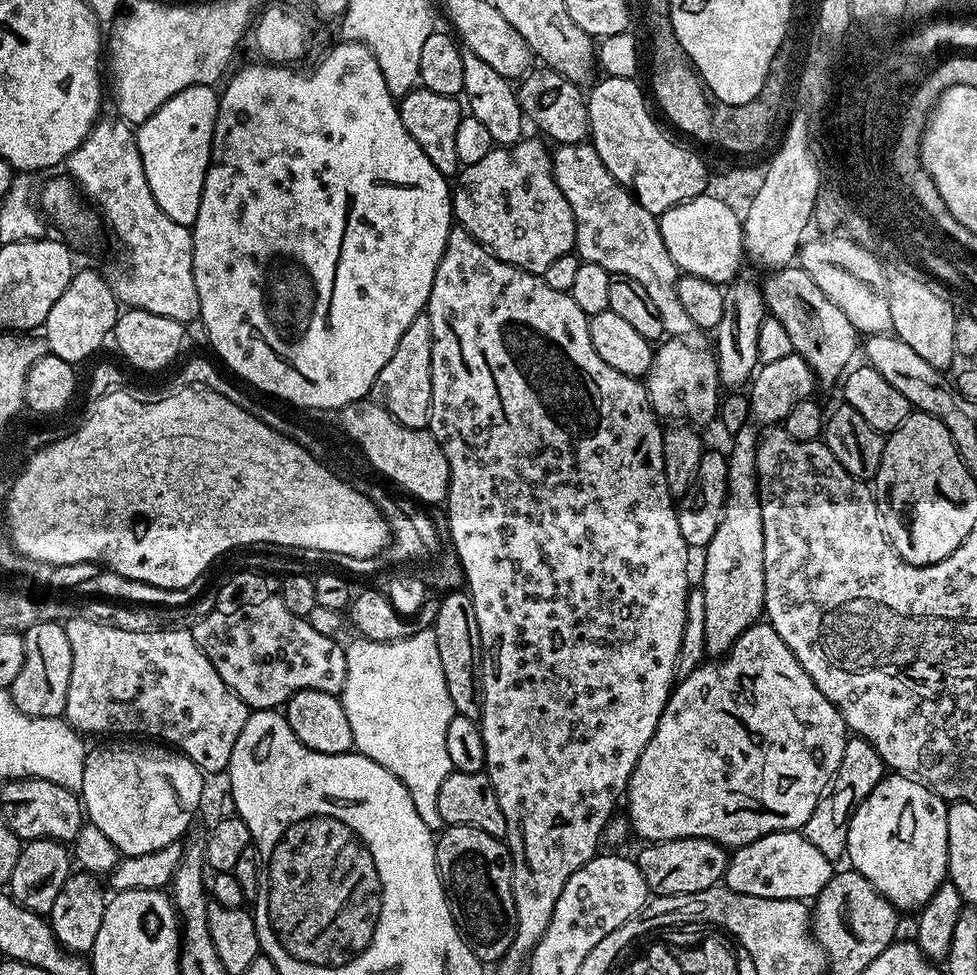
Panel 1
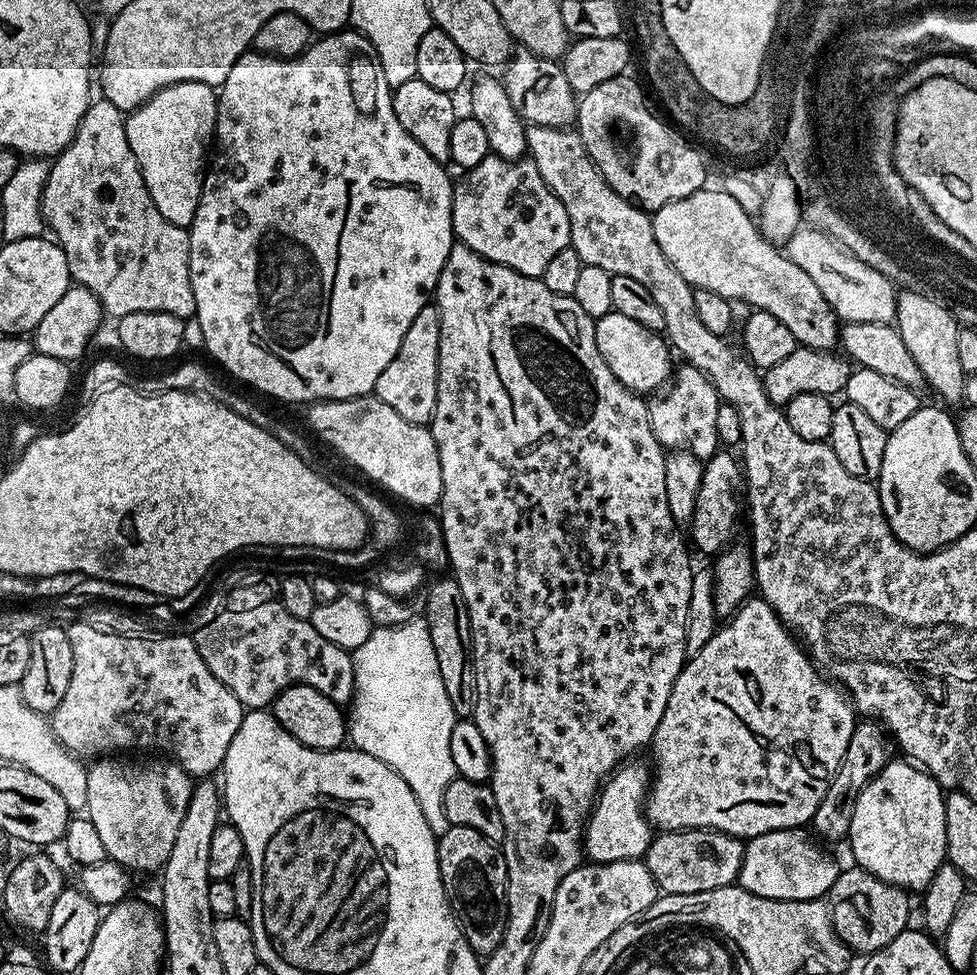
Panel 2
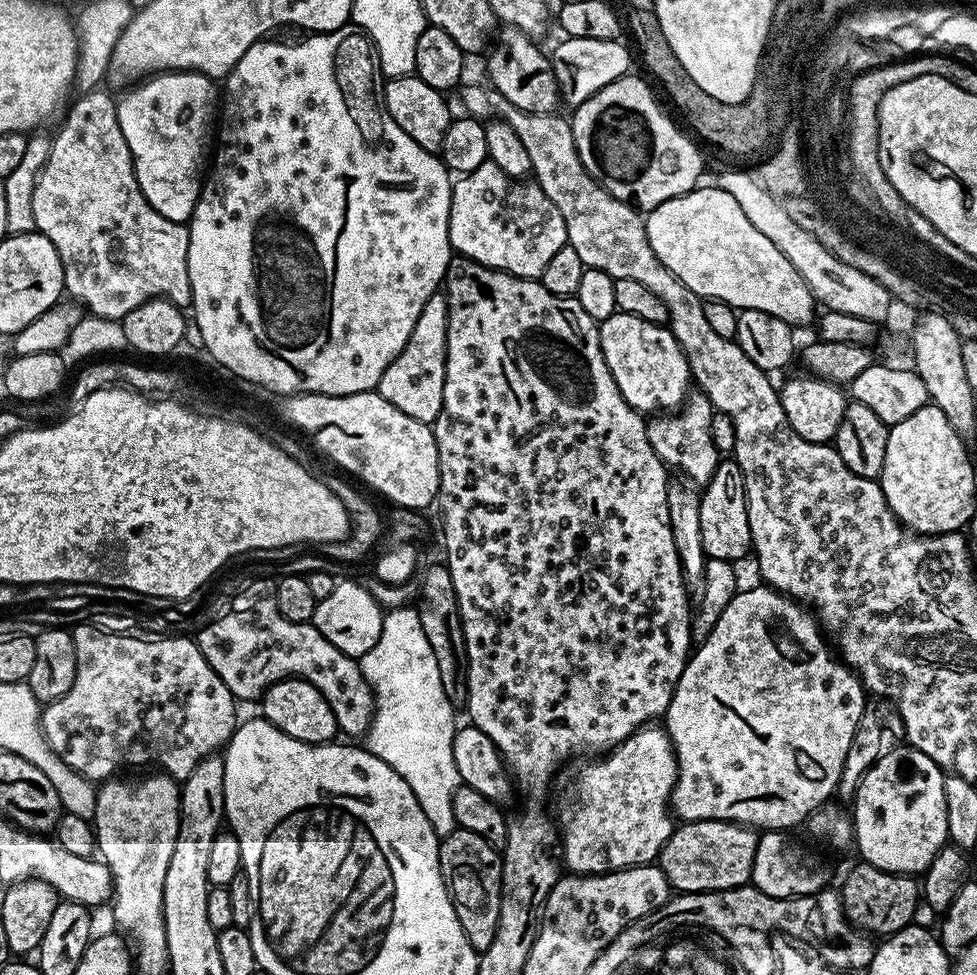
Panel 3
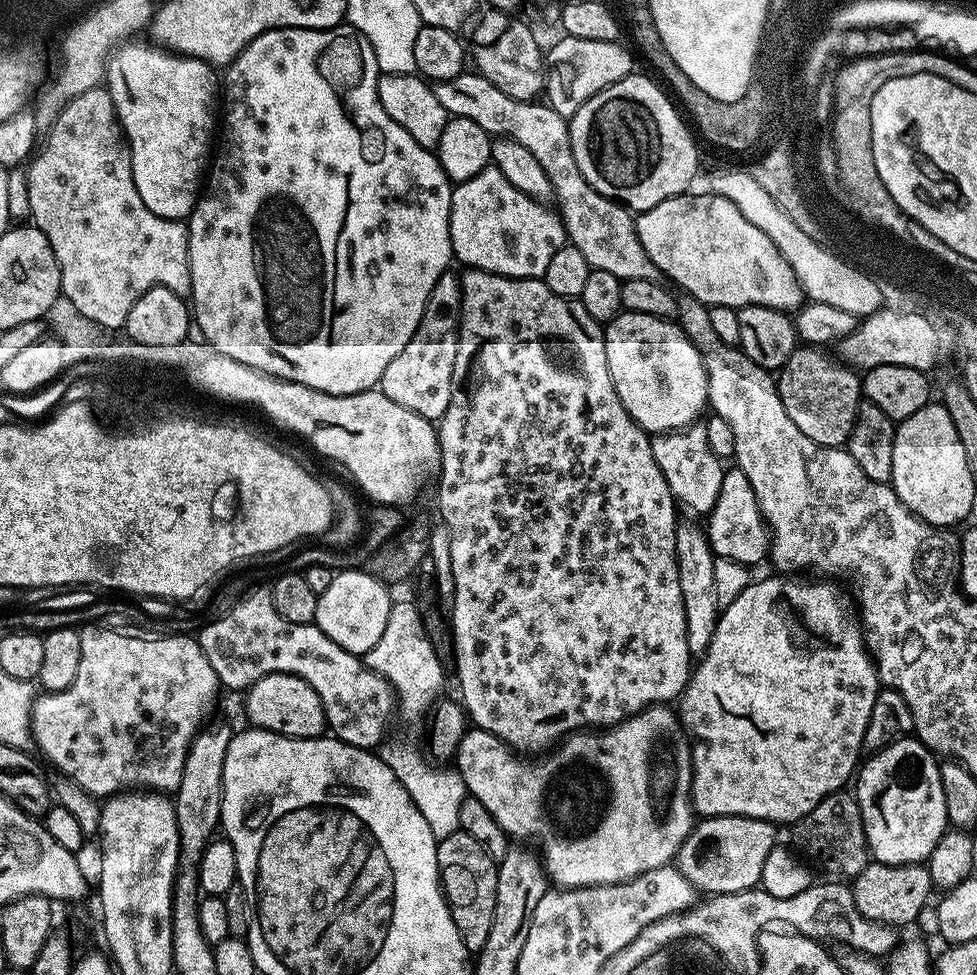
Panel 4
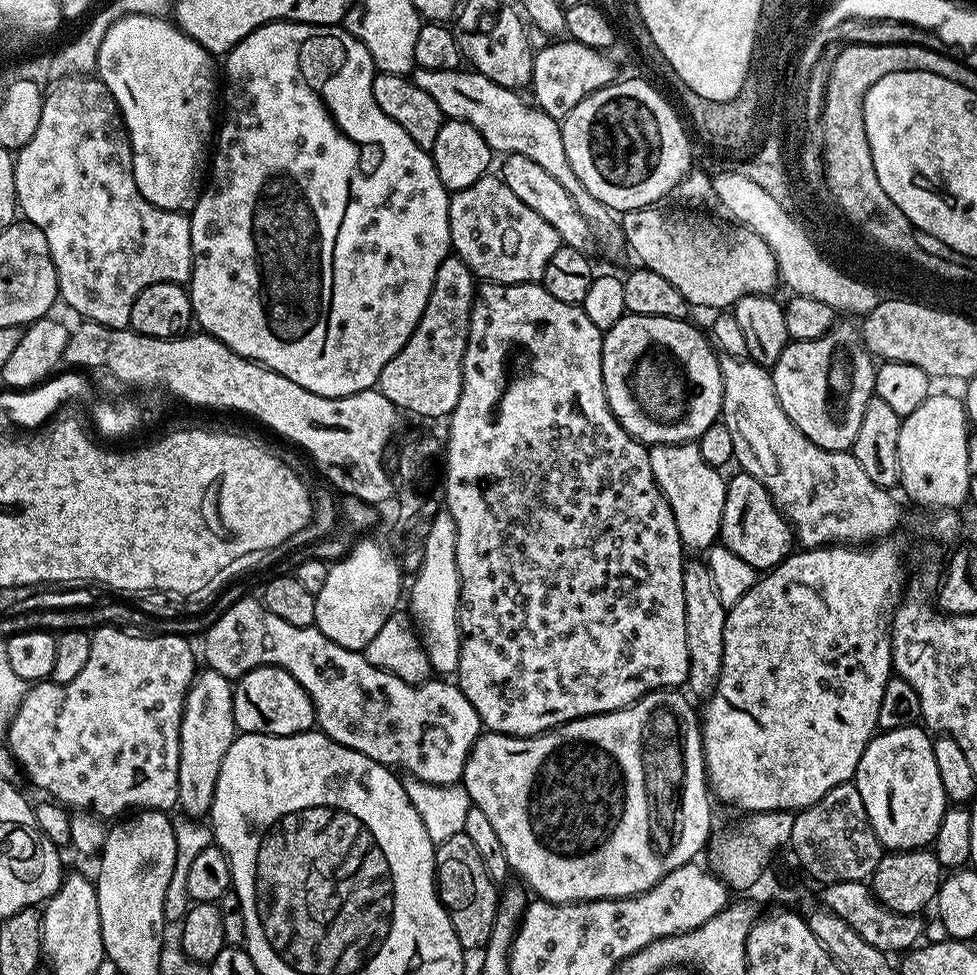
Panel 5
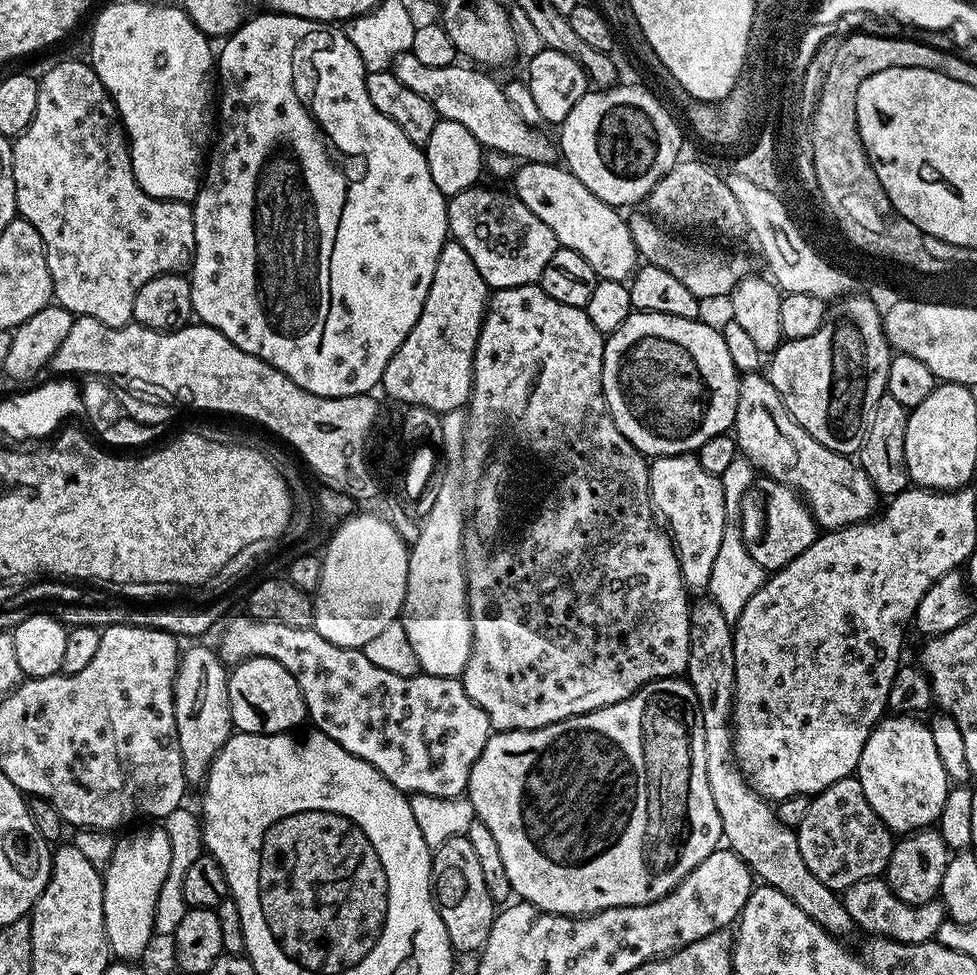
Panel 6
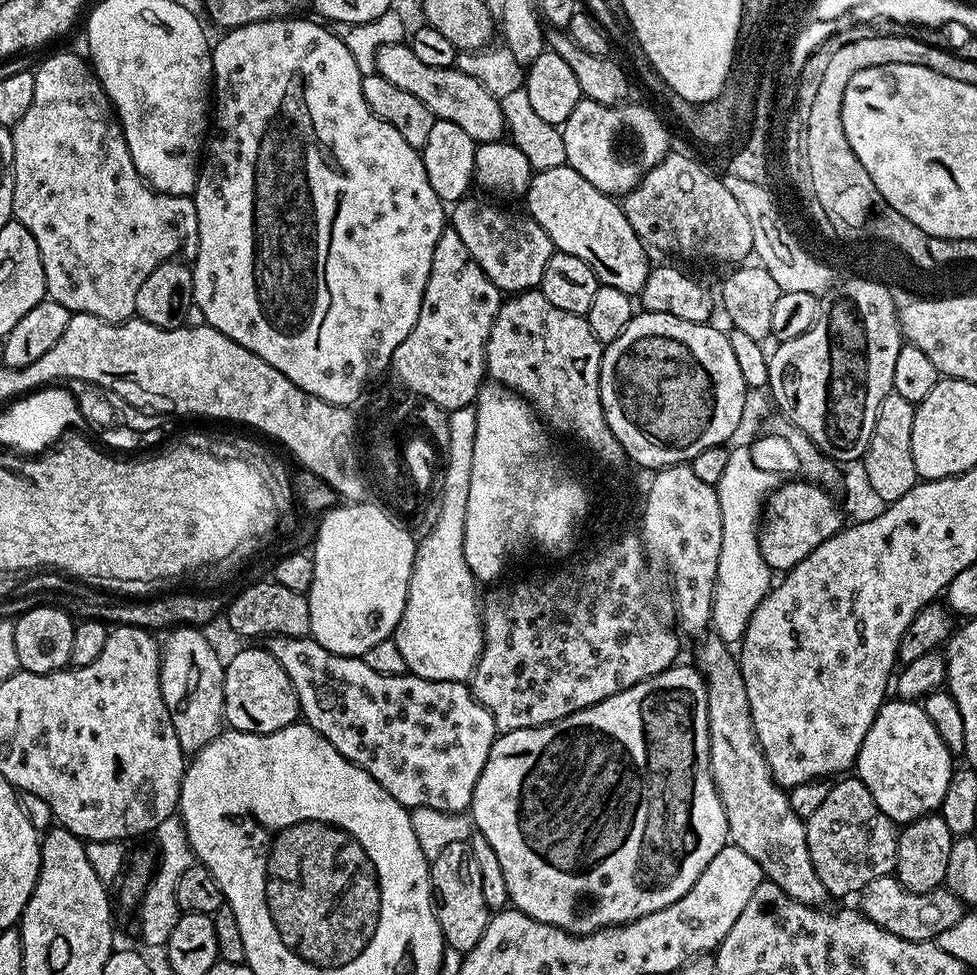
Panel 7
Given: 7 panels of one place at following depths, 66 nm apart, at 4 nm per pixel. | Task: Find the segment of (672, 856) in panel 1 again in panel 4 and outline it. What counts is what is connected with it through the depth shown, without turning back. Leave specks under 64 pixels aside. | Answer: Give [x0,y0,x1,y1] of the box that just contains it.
[675,815,777,895]

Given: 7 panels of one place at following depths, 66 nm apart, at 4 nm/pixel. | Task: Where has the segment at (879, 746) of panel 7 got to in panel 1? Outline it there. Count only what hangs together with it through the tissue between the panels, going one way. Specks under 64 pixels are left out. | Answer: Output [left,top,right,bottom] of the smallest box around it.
[846,775,948,910]

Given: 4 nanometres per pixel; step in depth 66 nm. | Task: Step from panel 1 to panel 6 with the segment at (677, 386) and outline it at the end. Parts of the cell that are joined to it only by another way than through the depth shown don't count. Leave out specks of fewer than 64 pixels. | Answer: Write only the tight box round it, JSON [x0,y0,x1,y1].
[648,452,730,594]

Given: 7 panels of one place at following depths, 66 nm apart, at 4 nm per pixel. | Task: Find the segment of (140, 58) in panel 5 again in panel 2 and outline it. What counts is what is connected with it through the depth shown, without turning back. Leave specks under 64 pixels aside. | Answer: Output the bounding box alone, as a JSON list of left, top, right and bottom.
[124,84,217,229]

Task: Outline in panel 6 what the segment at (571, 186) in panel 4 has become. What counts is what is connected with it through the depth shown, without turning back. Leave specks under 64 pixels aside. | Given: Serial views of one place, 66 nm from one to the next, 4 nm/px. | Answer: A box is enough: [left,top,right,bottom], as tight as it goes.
[390,51,558,164]

